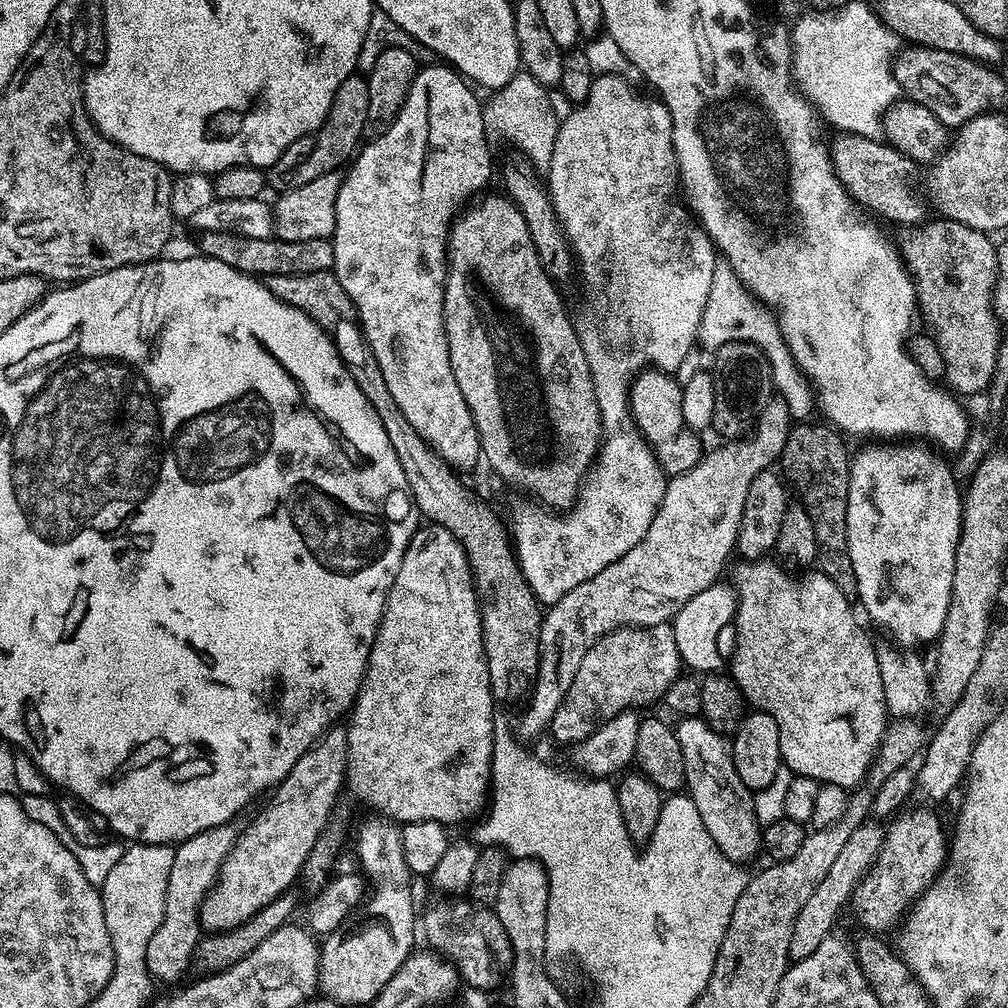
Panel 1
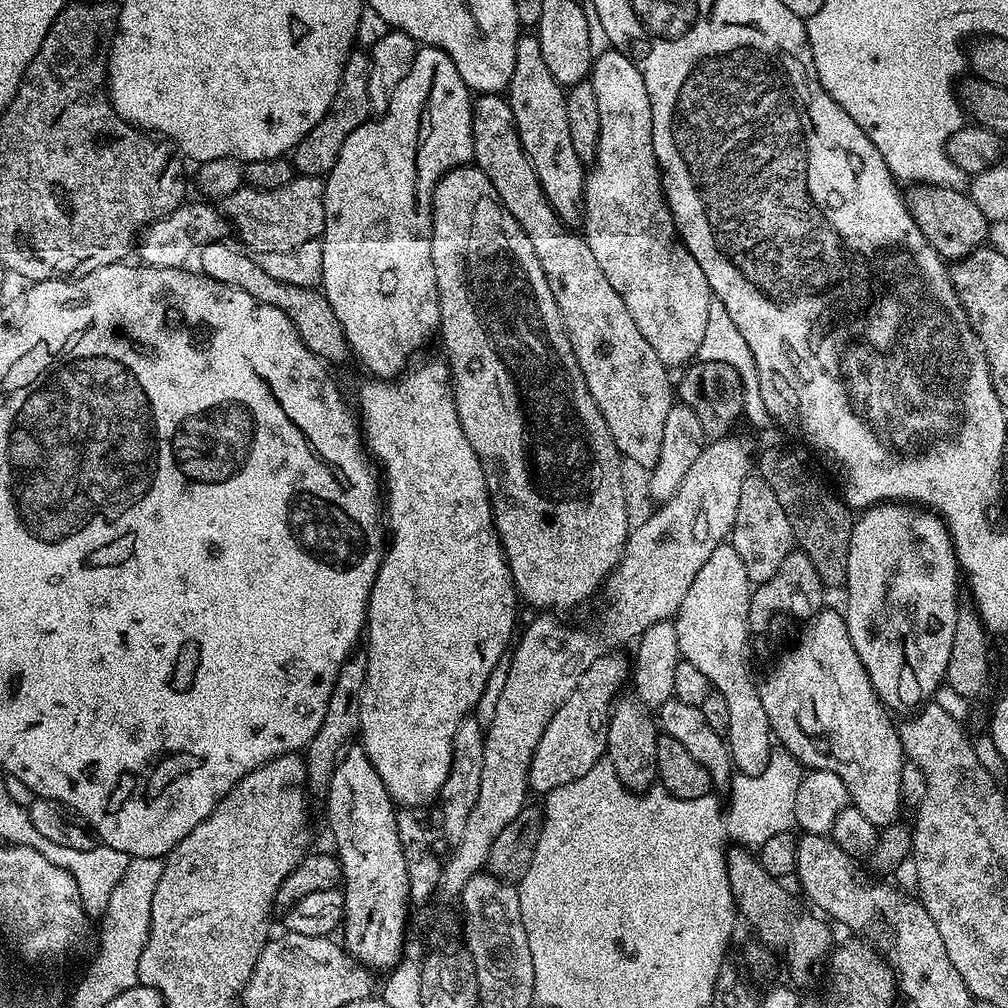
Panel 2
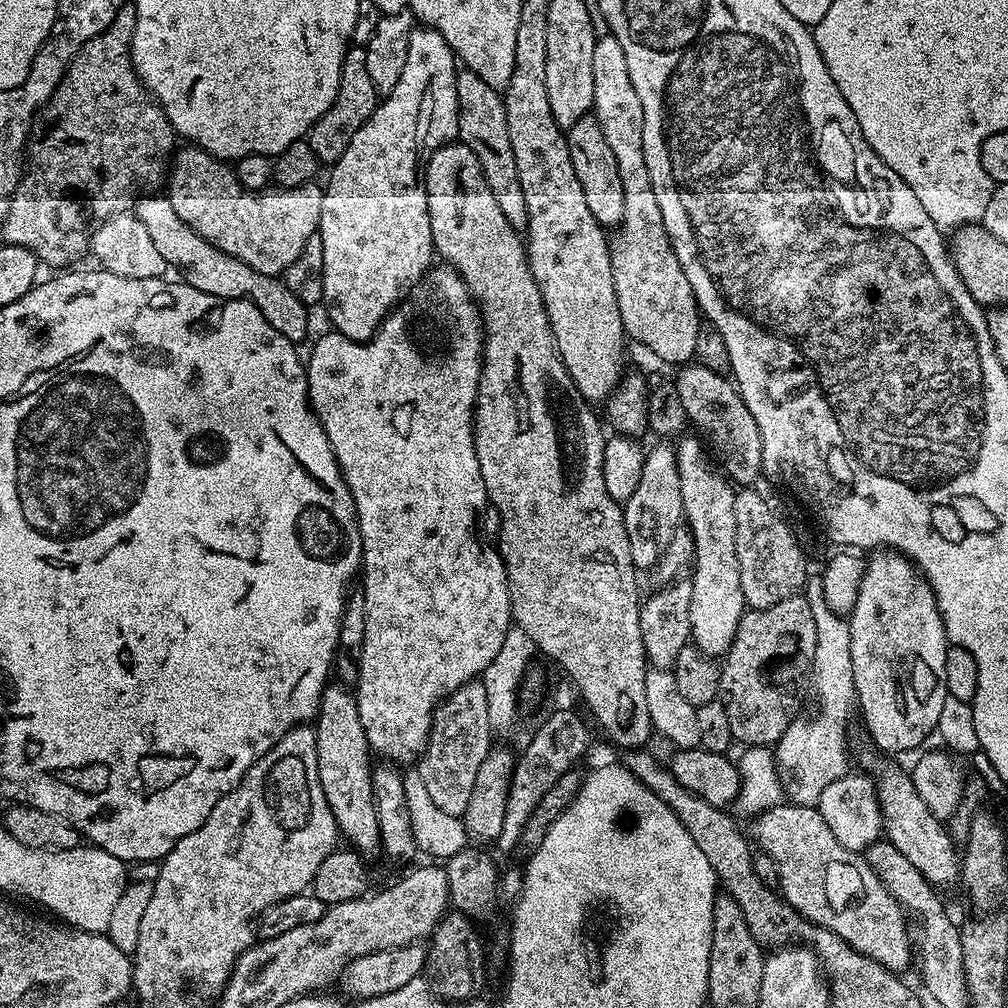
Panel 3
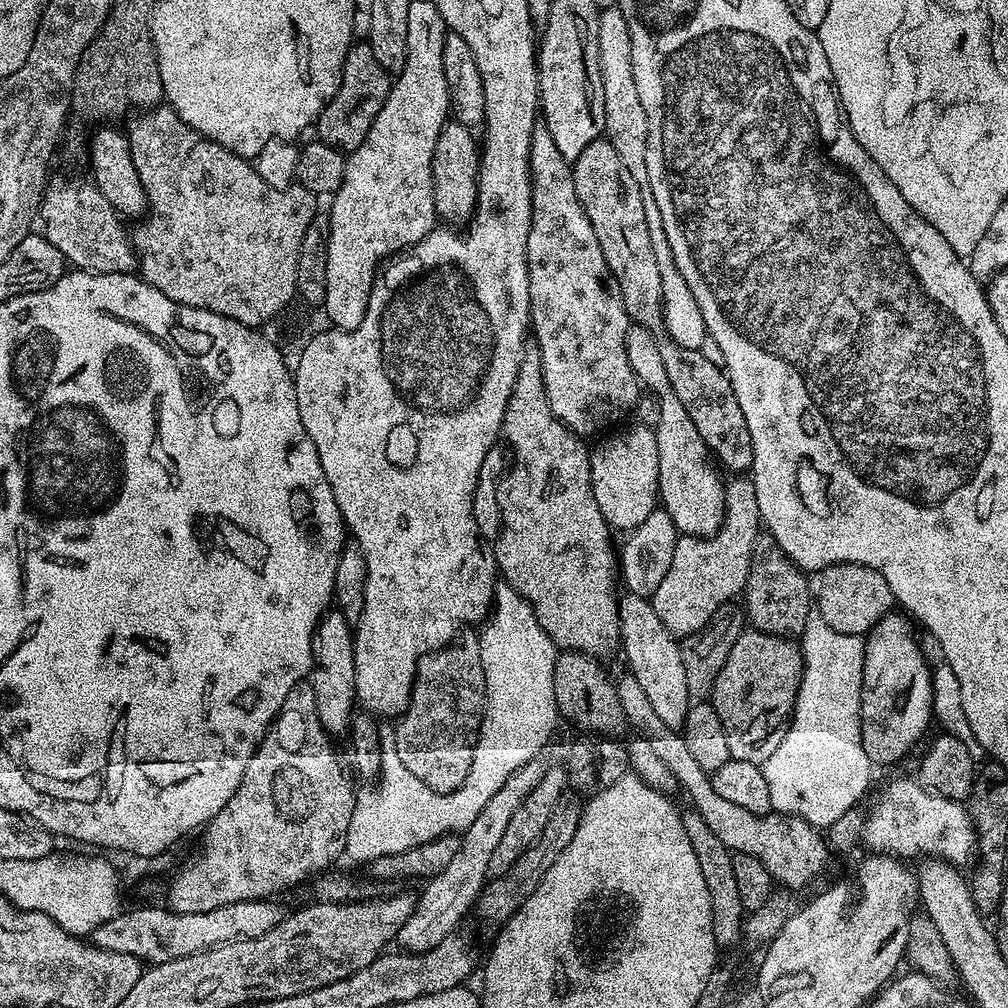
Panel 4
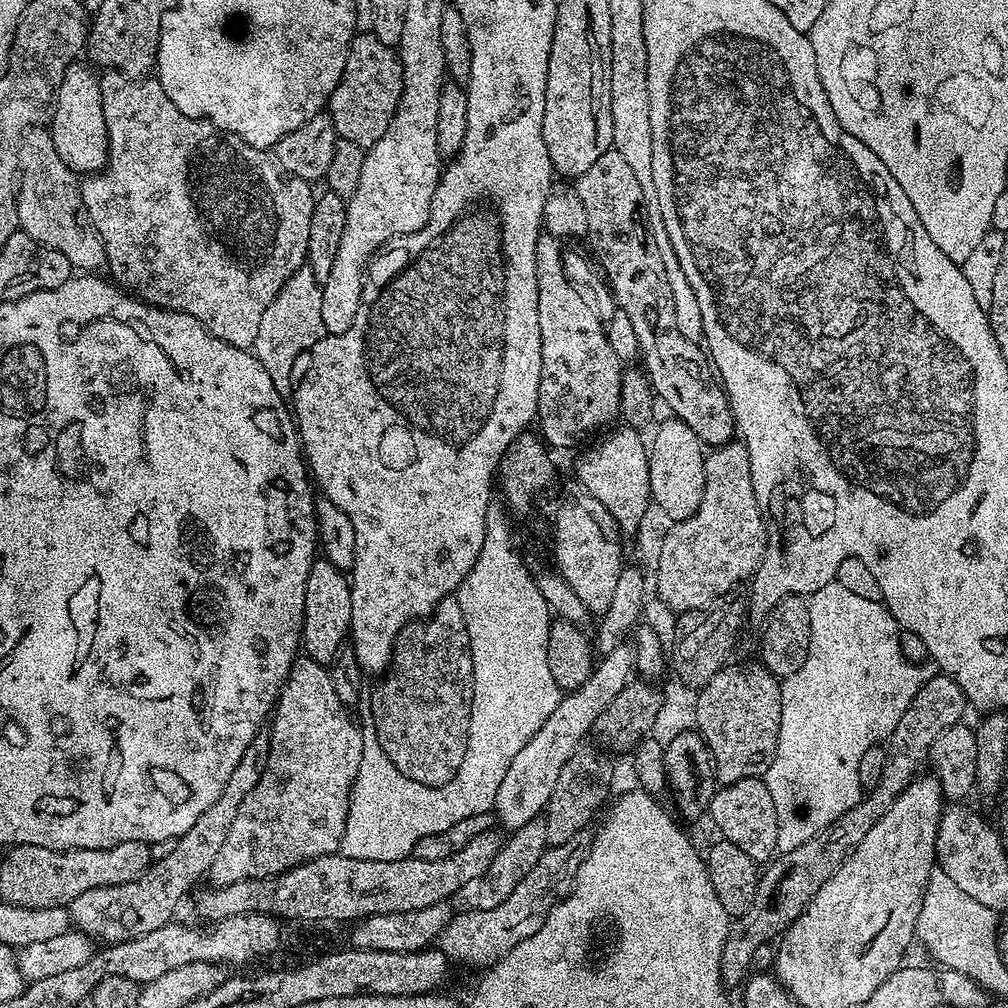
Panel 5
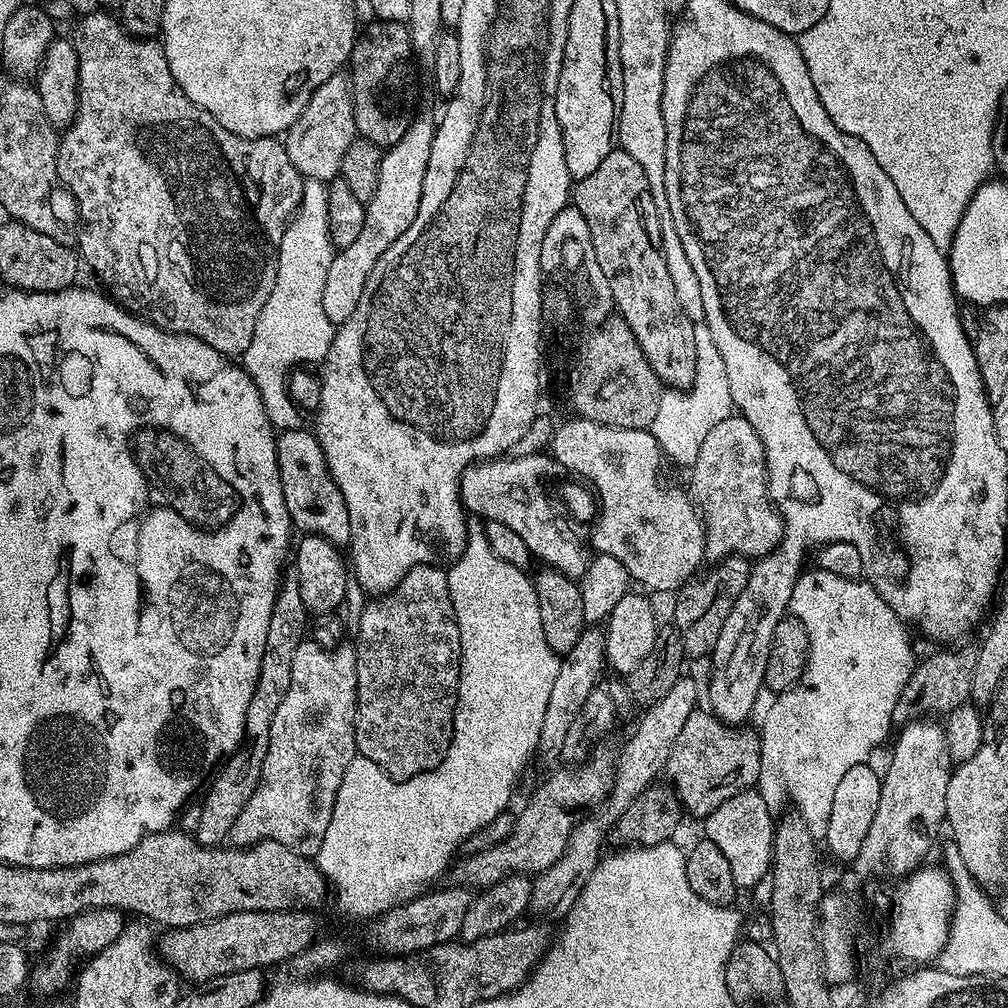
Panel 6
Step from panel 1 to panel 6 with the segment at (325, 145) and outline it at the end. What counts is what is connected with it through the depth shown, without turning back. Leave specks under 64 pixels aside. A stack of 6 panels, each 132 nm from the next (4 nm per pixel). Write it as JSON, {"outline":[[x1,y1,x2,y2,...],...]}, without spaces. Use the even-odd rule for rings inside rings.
{"outline":[[376,20,356,37,350,57,350,83,354,102,354,122,363,139,374,142,382,150,397,144,412,125,412,43,407,23]]}

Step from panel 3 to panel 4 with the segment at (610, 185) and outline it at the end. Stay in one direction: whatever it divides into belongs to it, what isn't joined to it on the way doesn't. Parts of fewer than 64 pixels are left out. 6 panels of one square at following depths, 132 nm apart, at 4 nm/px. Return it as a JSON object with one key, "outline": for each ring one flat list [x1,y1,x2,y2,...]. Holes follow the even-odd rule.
{"outline":[[606,138,590,142,590,146,586,146,586,150,582,150,582,154,578,154,578,158,572,164,572,177,574,178,574,190,578,190,578,202,582,202,582,210,586,210,586,218,590,218,590,226,594,226,594,234,598,237,598,246,602,246,602,258,606,258,606,266,612,275,615,291,618,293,620,301,624,303,629,321,632,324,641,324,643,328,663,329,664,303,660,301,662,298,662,276,658,270,658,262,654,258,654,246,650,246,650,230,646,222,646,209,642,207,642,194,638,190,638,182,634,182,630,170,626,170,626,166,622,166,622,158,618,158,618,150,614,150,614,146]]}

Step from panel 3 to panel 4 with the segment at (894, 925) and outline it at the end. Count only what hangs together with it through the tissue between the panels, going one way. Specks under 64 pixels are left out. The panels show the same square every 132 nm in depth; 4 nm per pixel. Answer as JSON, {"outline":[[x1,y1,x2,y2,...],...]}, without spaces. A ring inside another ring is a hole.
{"outline":[[630,671,621,672,620,676,615,677,614,683,627,723,639,731,637,733,641,739,648,741,657,757,669,767,679,789,682,792,684,790,692,802,693,811,705,819,706,826,721,839,722,844,735,855,744,853,758,857,766,870,770,871,773,881,785,889,798,892,804,884,814,881,828,866,830,848,825,837,796,816,781,816,780,813,773,812,767,816,758,816,722,798,713,788,711,775,702,770,702,766,691,757,683,735,666,725,655,713,638,678]]}

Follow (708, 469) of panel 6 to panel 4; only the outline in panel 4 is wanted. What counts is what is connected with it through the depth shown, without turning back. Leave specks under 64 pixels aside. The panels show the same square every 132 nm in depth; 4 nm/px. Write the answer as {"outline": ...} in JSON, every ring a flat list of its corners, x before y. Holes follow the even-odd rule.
{"outline":[[740,474,732,481,729,479,724,494,724,521,719,530,712,536,681,535,674,546,674,562,666,570,666,578,658,585,658,590,651,596,652,609,662,618,662,626,670,630,673,636,683,638,702,630,722,604,735,601,748,584,748,575,752,565,752,551,762,532,762,521,758,502,754,494,754,482,747,475]]}

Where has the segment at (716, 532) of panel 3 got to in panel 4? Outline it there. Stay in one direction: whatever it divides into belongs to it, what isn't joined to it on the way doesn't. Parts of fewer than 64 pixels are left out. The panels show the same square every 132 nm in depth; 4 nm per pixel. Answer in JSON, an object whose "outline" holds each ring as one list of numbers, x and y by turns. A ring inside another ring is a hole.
{"outline":[[632,324,626,334,626,358,630,358,630,370,637,380,656,397,662,406,658,426,654,429,658,446,659,503,670,514,677,533,686,536,712,536,724,521,725,481,708,451,702,434,694,426,686,406,682,406,670,378,666,378,666,365,662,362,662,350,657,333,641,324]]}

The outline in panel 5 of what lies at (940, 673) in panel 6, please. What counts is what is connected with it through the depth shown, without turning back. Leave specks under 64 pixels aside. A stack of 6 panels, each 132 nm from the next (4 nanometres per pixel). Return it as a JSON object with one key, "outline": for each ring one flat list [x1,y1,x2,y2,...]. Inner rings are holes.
{"outline":[[937,674,916,691,910,706,902,714,902,718,898,718,898,726,894,726,883,745,884,765,880,779,867,789,866,794,861,795,857,804,846,810,846,814,834,818,834,822,830,822,826,830,818,830,814,838,802,842,802,846,794,846,794,850,780,852,761,871,758,890,754,894,750,910,735,917,728,925,720,963,720,979,725,989,739,989,743,985,753,971,752,963,755,962,760,947,767,940,775,941,804,913,814,894,822,890,824,883,848,861,848,856,856,849,858,842,866,838,870,826,874,826,874,822,878,822,878,818,882,818,882,814,890,810,894,798,898,798,904,787,916,778,923,769,920,768,923,764,925,767,934,746,934,738,938,738,942,730,961,723,965,719,964,708,968,707,968,699,958,682,954,682,946,674]]}

